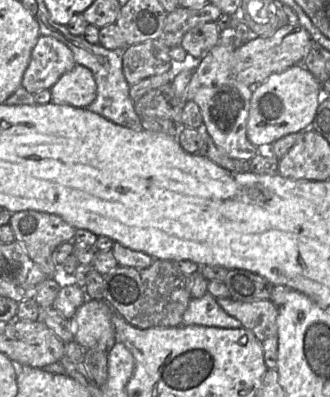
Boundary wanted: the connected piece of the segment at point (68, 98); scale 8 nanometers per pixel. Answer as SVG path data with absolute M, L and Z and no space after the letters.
M77 65L50 89L51 103L89 107L97 97L97 84L90 69Z

